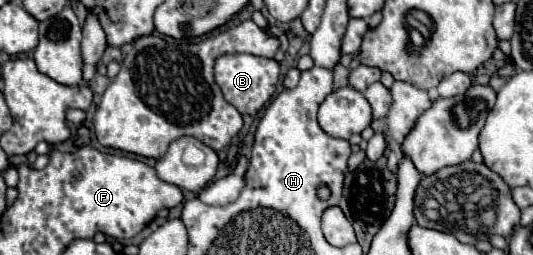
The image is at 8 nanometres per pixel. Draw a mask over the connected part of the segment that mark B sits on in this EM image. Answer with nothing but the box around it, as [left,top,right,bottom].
[214,53,280,115]

